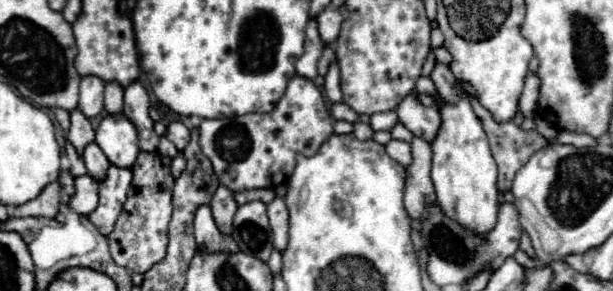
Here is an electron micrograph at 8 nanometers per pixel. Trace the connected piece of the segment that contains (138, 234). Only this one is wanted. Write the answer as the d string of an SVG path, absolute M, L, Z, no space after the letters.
M141 151L133 165L133 183L127 193L125 207L115 223L115 229L107 237L111 257L117 265L129 267L137 273L145 273L153 263L161 261L167 253L167 225L171 219L171 159L159 151Z

